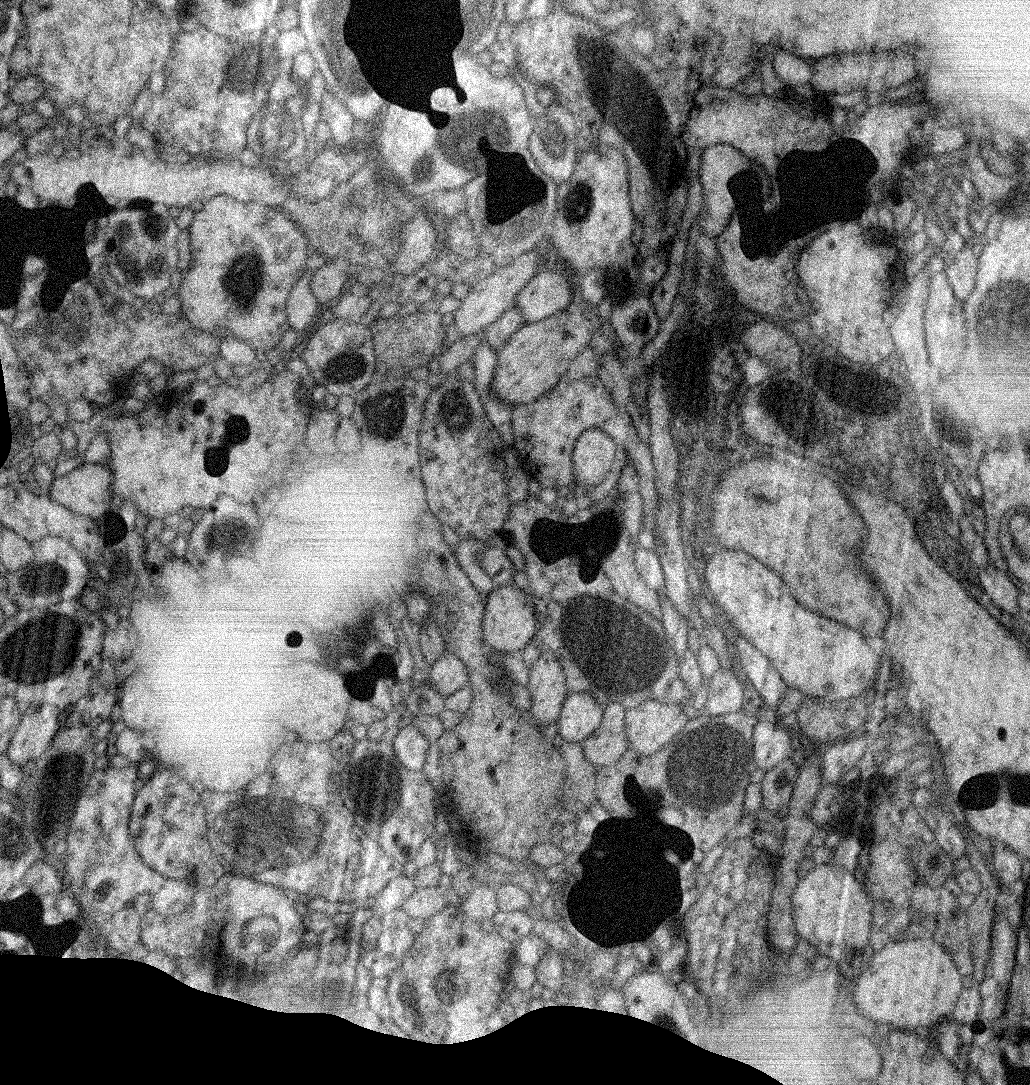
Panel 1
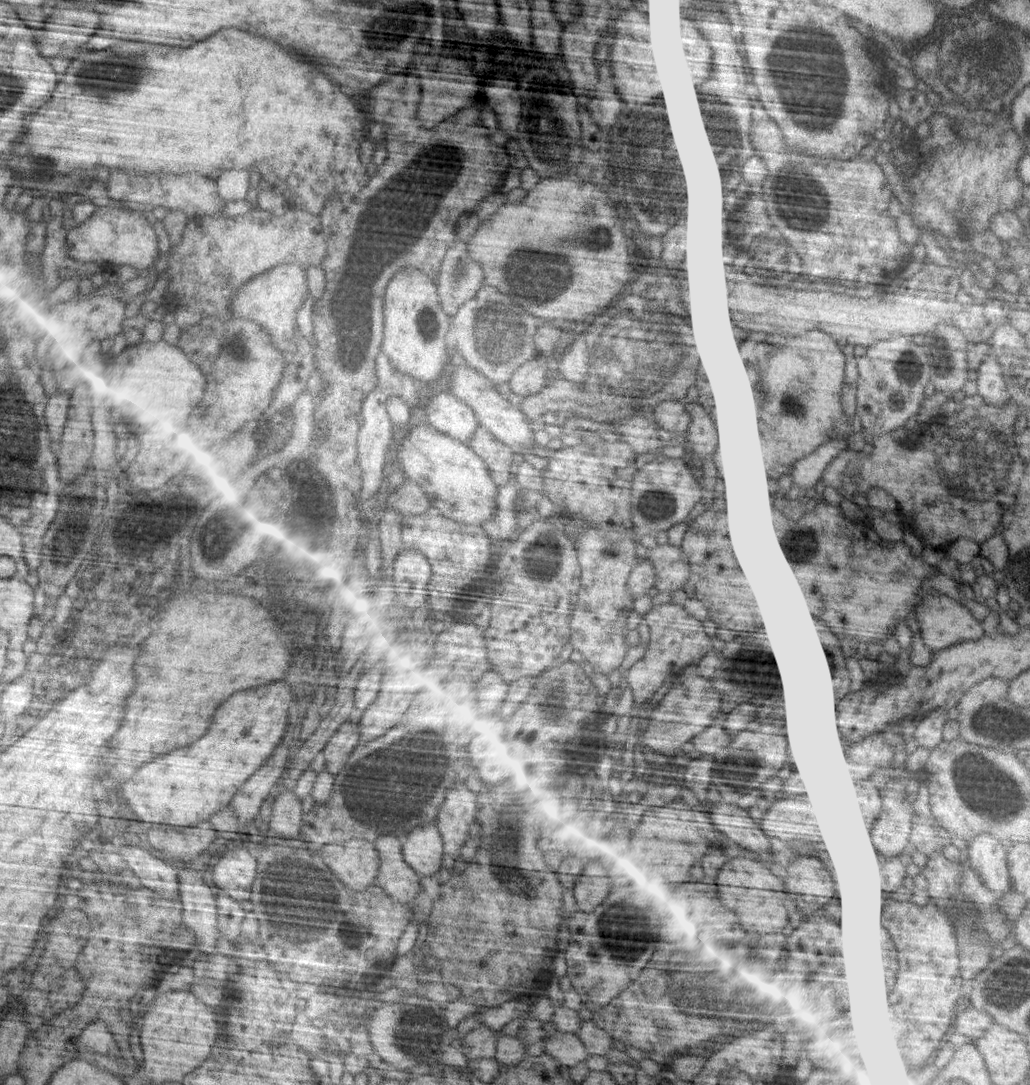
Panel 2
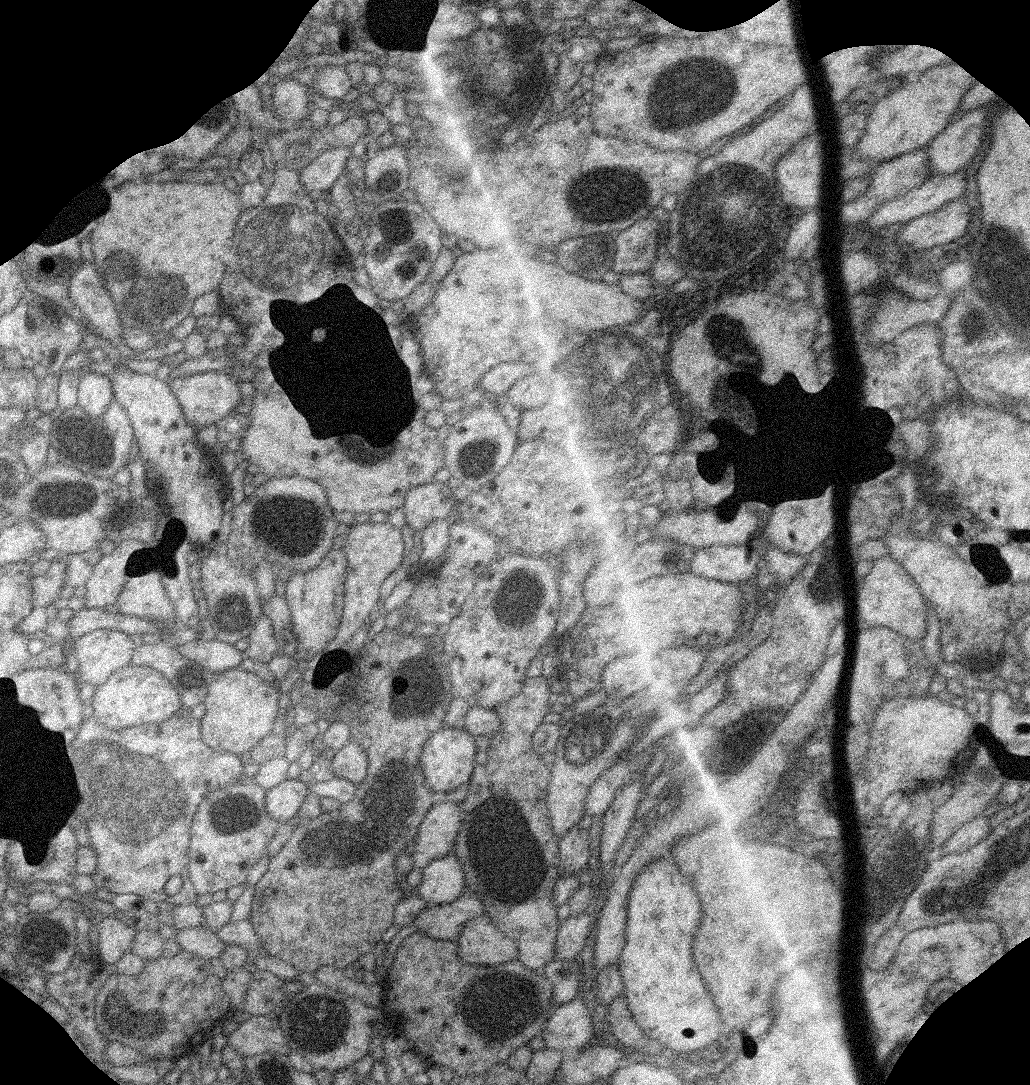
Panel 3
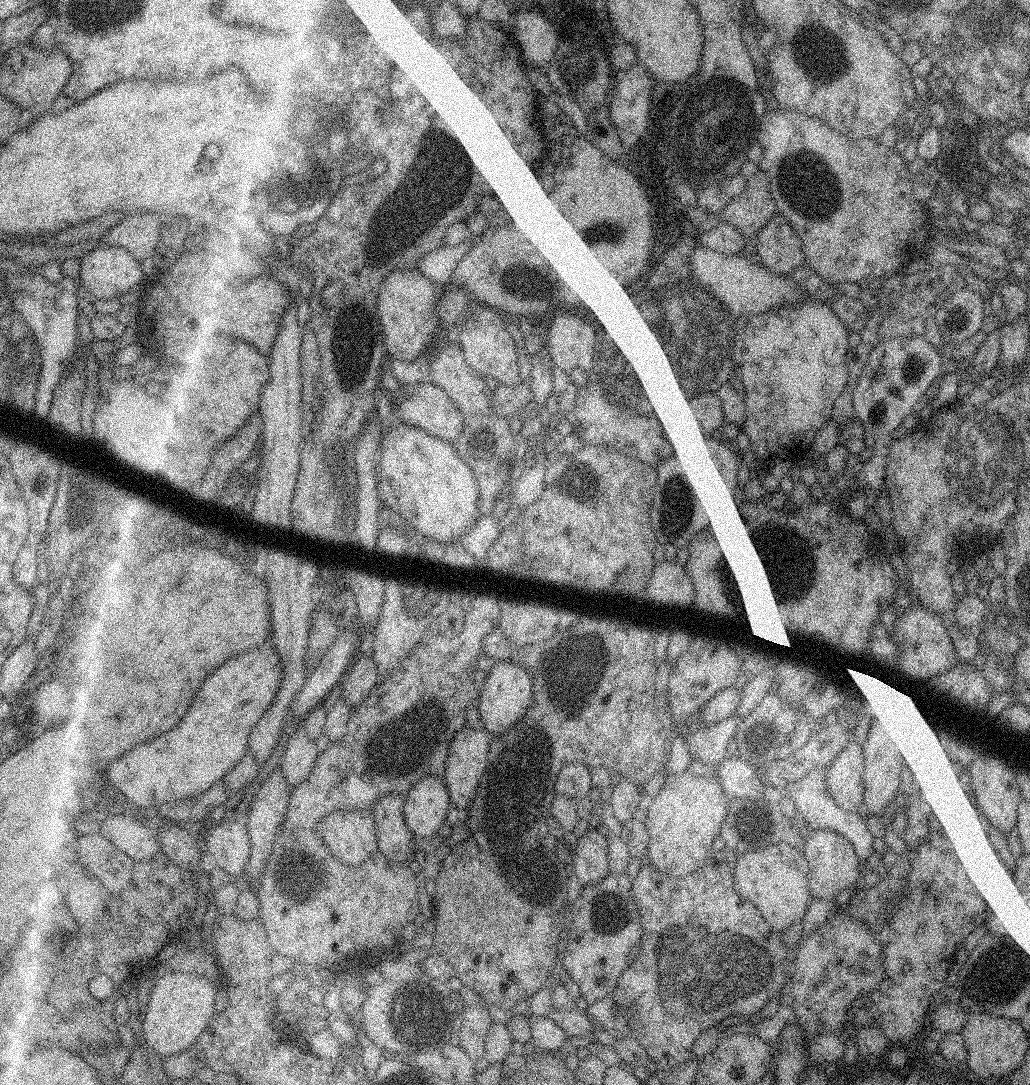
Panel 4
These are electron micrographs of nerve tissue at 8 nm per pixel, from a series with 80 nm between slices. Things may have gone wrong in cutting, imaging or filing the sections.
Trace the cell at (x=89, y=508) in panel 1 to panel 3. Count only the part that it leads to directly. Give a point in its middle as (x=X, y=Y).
(x=207, y=399)

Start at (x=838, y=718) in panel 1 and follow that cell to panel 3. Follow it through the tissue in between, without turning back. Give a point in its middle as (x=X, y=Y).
(x=626, y=1032)

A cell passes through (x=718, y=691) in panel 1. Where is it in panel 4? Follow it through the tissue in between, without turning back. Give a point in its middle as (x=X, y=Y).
(x=301, y=754)

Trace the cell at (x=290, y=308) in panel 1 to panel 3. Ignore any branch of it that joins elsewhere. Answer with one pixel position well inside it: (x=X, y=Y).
(x=499, y=380)

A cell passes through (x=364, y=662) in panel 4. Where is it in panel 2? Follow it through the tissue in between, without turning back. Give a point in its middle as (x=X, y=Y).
(x=340, y=747)

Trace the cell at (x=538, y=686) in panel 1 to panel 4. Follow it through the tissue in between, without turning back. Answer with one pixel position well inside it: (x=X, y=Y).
(x=469, y=759)

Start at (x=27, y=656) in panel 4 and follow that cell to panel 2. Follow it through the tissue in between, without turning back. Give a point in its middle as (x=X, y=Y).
(x=18, y=698)

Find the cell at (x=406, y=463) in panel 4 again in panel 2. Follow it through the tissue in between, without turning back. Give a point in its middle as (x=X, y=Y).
(x=460, y=484)

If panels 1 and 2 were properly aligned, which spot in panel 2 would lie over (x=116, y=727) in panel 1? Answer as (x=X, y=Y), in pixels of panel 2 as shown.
(x=912, y=863)

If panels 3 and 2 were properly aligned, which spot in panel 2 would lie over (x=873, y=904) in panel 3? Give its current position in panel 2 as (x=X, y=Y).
(x=70, y=540)

